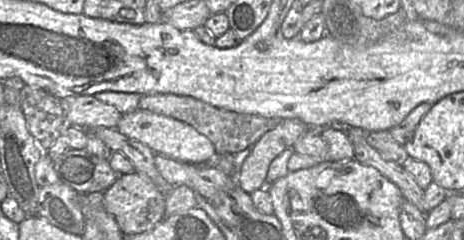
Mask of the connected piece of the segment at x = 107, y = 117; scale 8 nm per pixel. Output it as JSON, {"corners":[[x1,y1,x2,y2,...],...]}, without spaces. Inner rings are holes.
{"corners":[[75,96,61,100,67,125,83,129,116,128,122,114,112,105,92,96]]}

